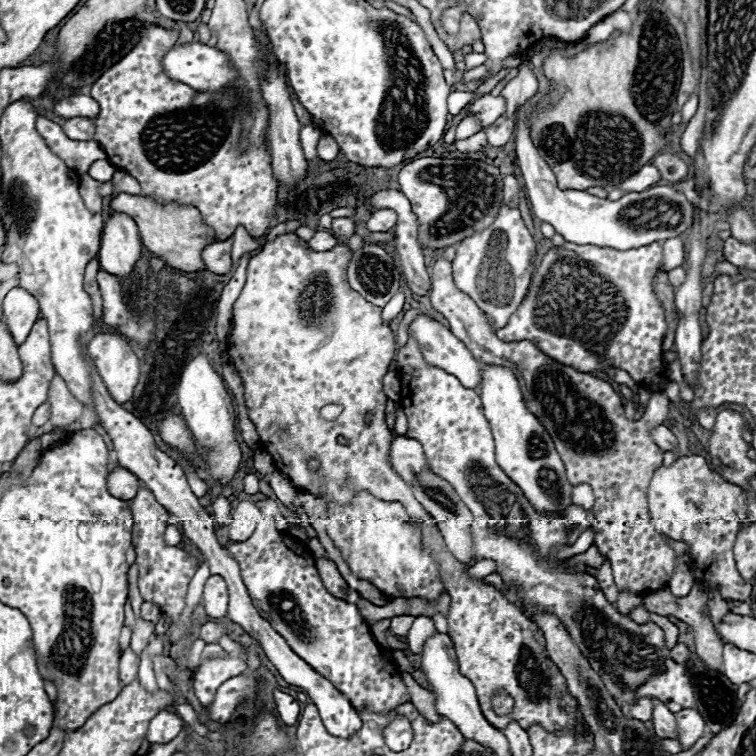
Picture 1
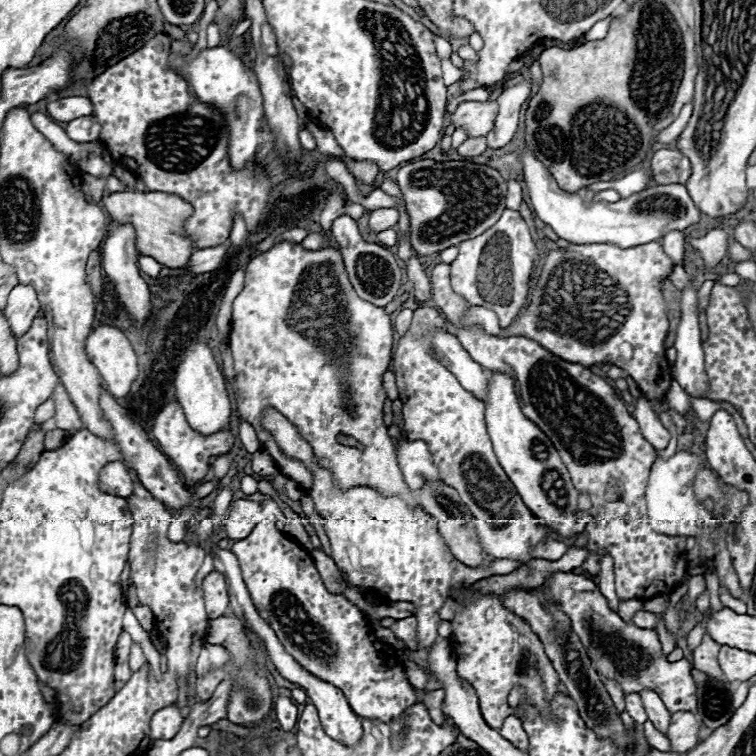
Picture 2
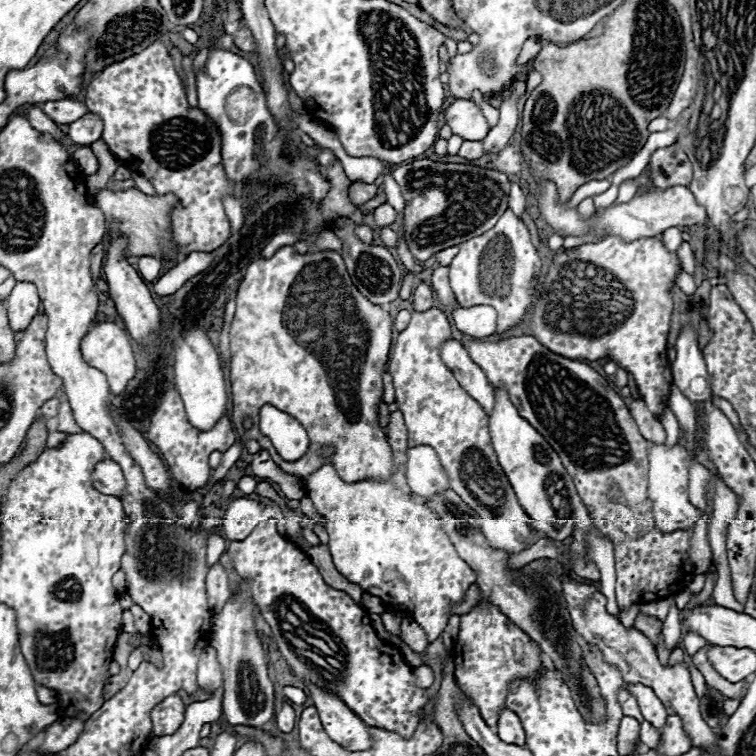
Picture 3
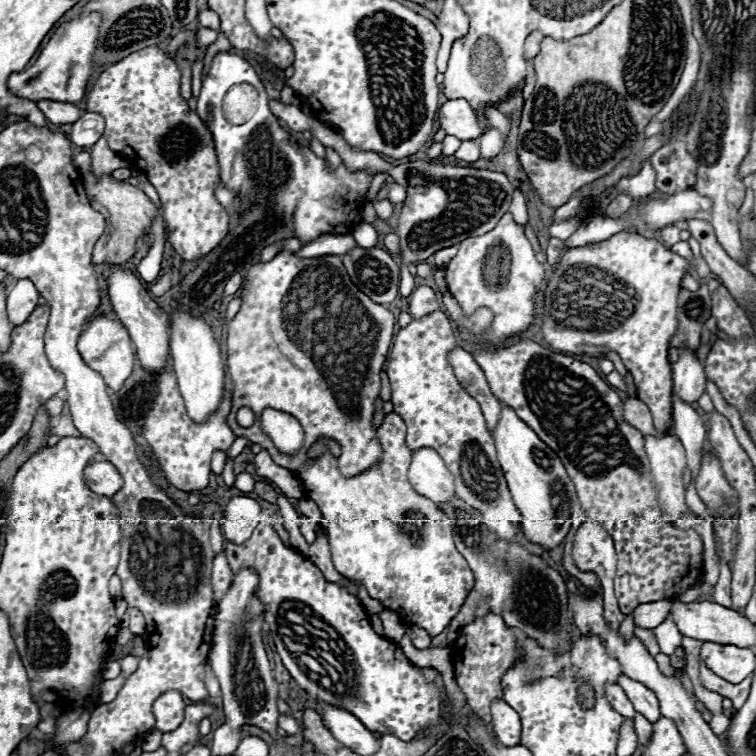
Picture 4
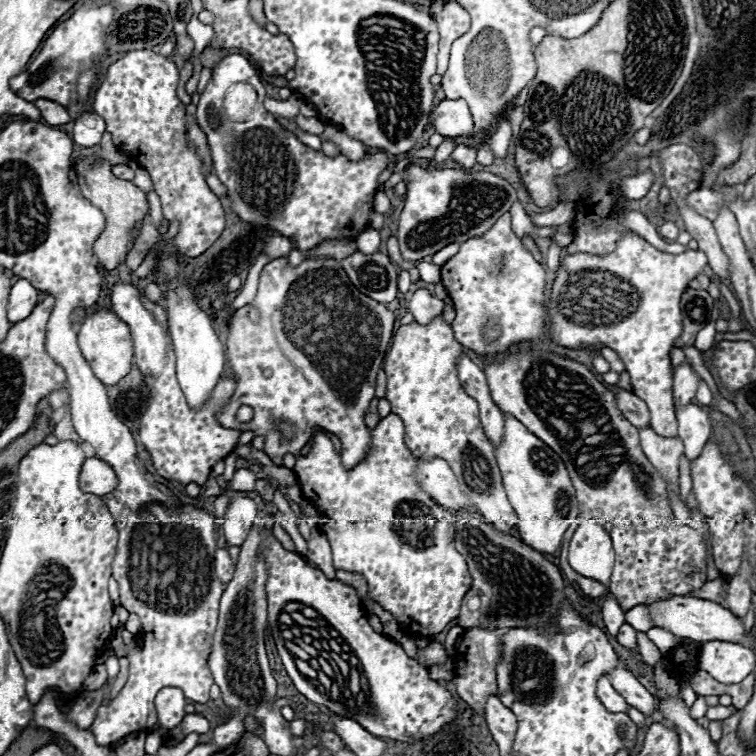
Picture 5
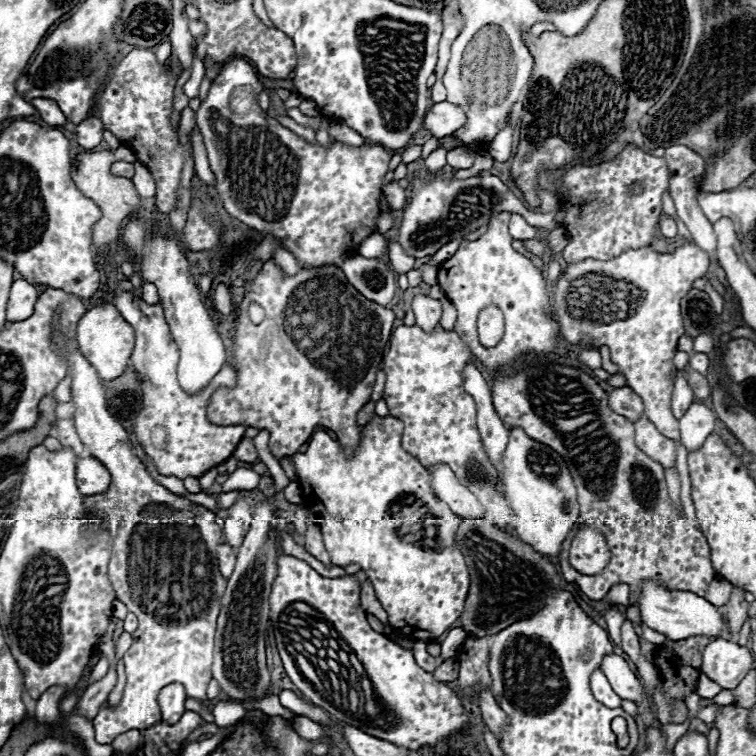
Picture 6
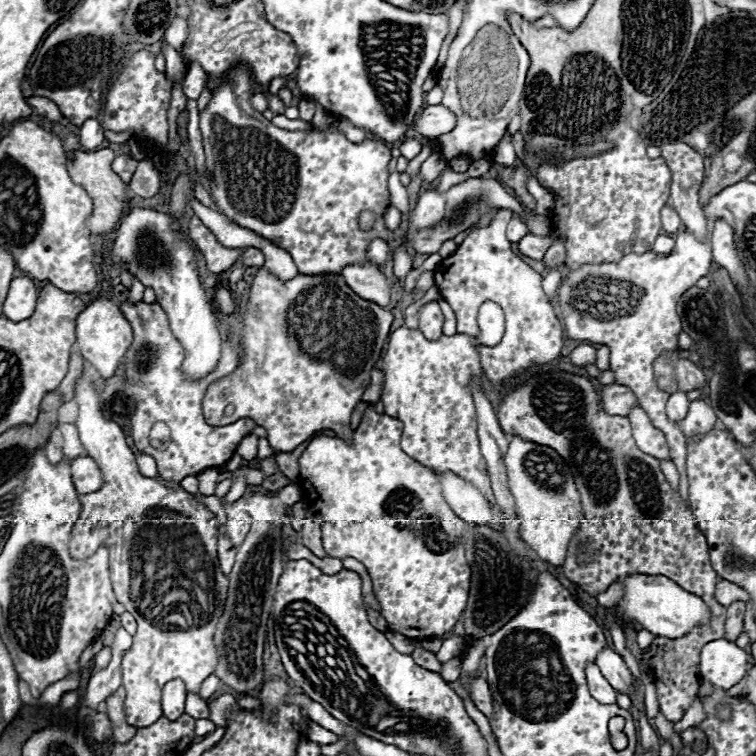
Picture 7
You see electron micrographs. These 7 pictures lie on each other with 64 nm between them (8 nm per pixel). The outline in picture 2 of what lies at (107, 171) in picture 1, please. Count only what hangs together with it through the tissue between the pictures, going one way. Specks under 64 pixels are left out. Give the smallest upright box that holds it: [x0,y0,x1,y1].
[80,156,113,177]

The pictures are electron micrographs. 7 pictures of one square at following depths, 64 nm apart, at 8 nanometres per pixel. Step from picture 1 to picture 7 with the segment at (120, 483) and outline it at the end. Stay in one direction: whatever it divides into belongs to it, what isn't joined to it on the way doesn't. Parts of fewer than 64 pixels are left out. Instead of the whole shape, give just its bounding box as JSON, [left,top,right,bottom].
[70,456,104,494]

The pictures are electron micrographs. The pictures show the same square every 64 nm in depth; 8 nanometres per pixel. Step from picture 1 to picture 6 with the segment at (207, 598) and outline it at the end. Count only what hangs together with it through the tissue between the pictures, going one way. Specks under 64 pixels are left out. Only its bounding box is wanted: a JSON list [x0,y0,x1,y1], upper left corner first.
[216,544,236,578]

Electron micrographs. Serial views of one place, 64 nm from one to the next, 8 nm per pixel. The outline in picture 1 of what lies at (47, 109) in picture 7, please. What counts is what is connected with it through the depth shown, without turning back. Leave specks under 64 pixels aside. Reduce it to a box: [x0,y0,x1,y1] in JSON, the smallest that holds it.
[54,96,100,118]

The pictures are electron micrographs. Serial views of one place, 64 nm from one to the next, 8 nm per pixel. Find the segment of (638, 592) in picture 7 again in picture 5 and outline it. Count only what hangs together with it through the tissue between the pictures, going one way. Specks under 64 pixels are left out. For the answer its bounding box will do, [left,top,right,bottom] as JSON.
[650,596,750,644]

